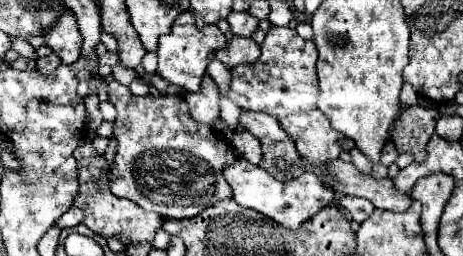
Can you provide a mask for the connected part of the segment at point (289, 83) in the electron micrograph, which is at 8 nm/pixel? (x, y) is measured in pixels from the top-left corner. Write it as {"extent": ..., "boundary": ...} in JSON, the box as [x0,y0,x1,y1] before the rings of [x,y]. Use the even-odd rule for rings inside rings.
{"extent":[227,26,355,166],"boundary":[[[271,26],[261,44],[261,56],[251,64],[245,62],[231,68],[233,80],[227,98],[235,102],[239,108],[267,112],[273,118],[277,118],[281,128],[285,128],[285,132],[293,138],[299,154],[319,166],[339,158],[341,152],[349,152],[351,148],[355,148],[355,142],[347,140],[343,134],[337,134],[329,126],[325,114],[321,114],[319,108],[315,106],[317,100],[315,62],[317,48],[311,40],[303,40],[291,28]]]}

